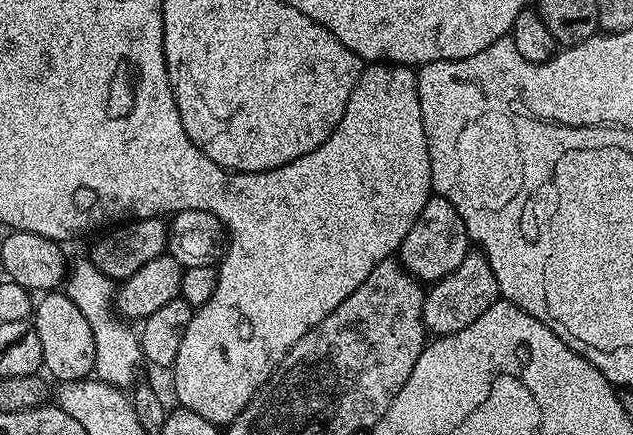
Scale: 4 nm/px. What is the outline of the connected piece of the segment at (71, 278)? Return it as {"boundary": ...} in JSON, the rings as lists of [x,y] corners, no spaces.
{"boundary":[[[81,257],[68,264],[63,284],[63,293],[79,305],[79,313],[87,317],[91,333],[95,337],[95,365],[93,375],[97,379],[110,383],[113,387],[129,389],[138,382],[137,366],[142,366],[141,341],[136,330],[115,310],[115,280],[107,273],[99,273],[87,257]]]}

